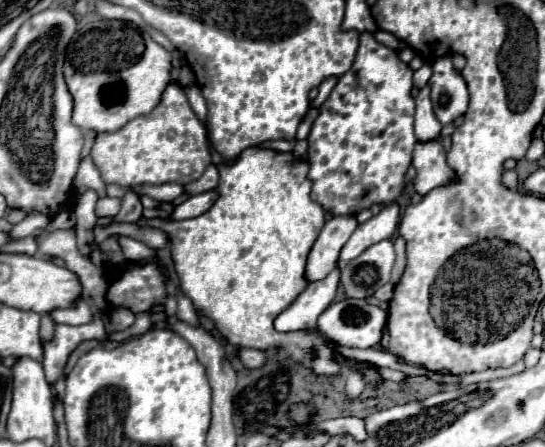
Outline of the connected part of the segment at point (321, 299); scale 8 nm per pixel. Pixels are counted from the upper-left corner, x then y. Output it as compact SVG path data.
M333 269L323 281L311 283L277 319L275 329L279 333L291 331L315 331L319 315L331 305L339 285L339 271Z

